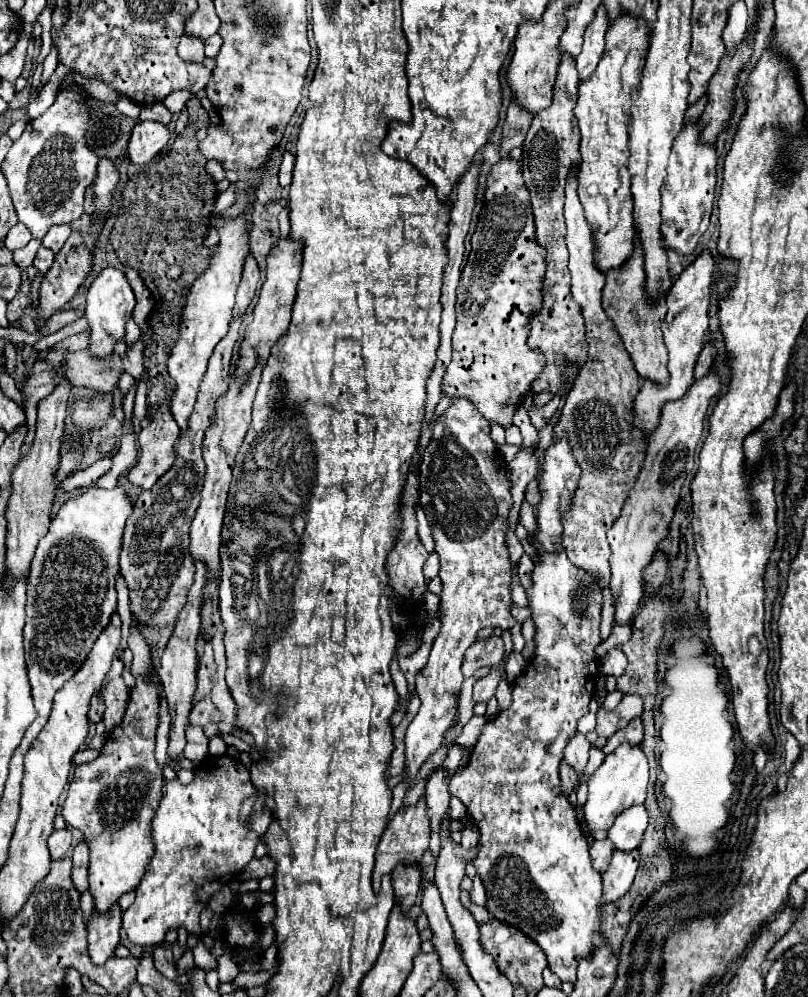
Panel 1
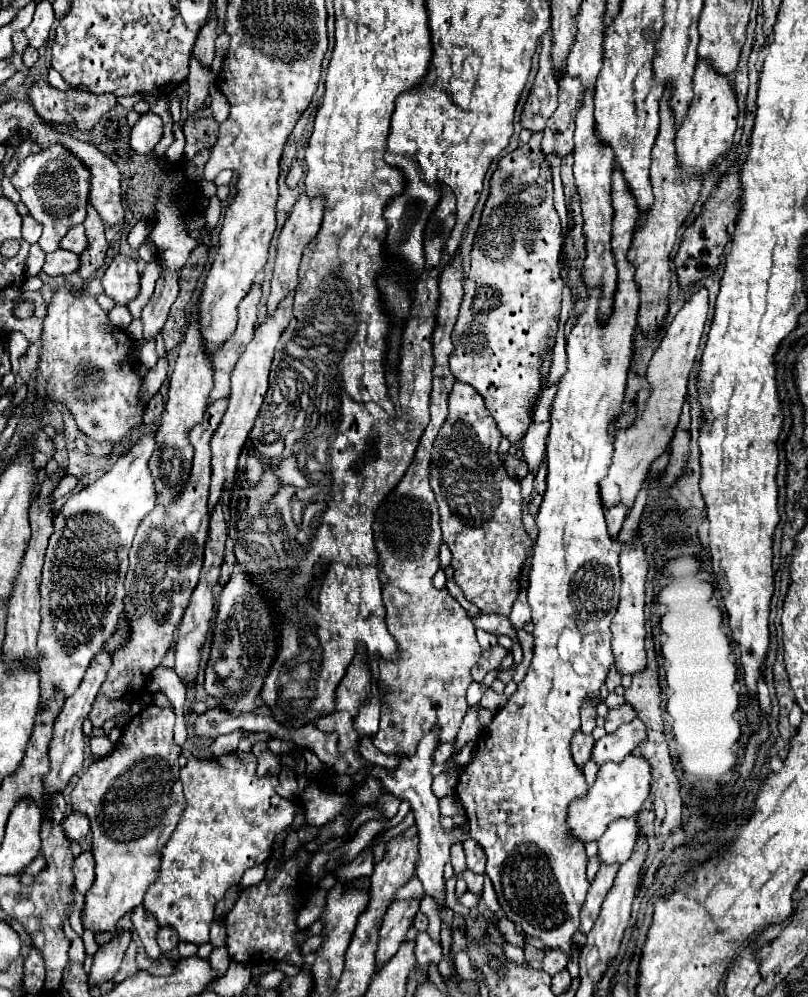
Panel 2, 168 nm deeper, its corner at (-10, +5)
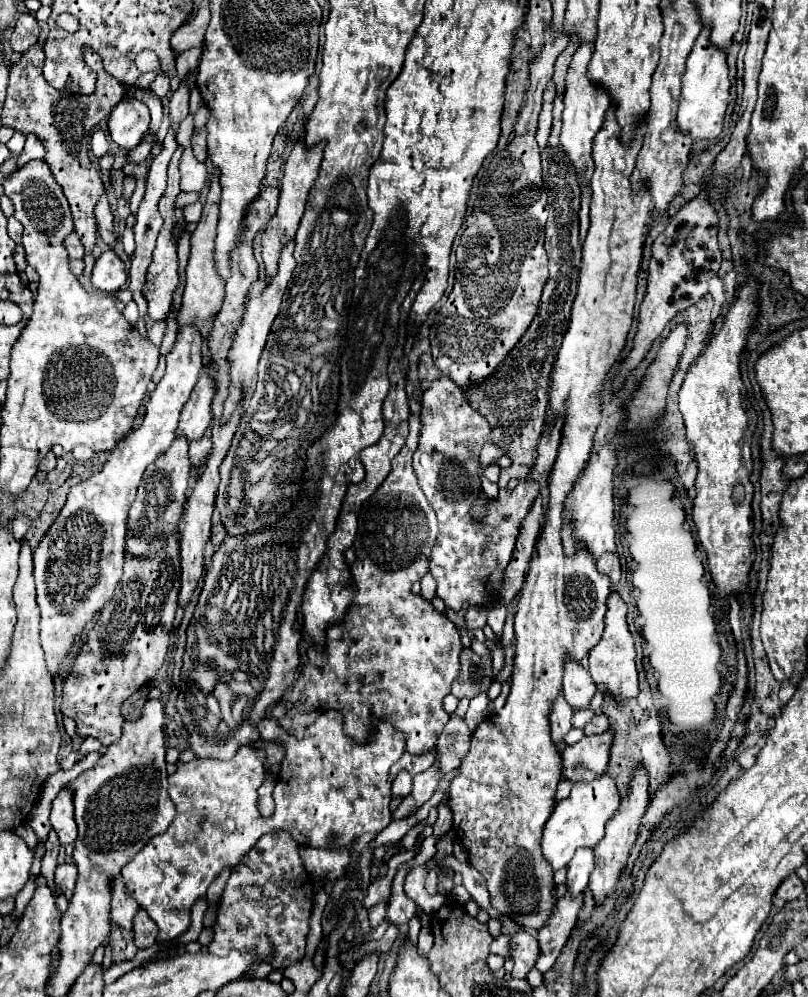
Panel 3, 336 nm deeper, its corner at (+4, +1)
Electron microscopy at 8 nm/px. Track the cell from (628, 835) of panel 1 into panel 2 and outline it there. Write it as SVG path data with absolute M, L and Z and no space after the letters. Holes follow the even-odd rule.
M637 815L613 821L607 827L607 831L601 835L601 839L597 841L599 845L597 855L599 855L601 865L625 863L633 853L635 835L637 835Z

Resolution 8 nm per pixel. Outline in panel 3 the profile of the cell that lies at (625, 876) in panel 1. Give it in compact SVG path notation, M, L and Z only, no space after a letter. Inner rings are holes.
M567 893L557 901L557 907L553 917L549 919L549 925L545 925L545 929L539 929L537 933L537 941L541 945L541 961L537 961L535 967L539 971L545 973L555 965L561 949L571 937L571 931L577 923L577 915L581 909L583 909L583 893L579 897L573 897Z

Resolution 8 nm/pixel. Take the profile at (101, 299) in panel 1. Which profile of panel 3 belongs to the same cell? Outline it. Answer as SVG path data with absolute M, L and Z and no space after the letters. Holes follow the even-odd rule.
M111 249L101 253L95 261L93 275L91 275L93 287L99 291L115 293L125 285L125 281L127 281L127 273L123 261Z

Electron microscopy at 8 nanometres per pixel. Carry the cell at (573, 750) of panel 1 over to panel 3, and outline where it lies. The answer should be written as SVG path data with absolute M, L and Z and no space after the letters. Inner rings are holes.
M565 665L565 685L563 695L571 709L585 709L589 707L595 695L595 683L589 673L581 665Z

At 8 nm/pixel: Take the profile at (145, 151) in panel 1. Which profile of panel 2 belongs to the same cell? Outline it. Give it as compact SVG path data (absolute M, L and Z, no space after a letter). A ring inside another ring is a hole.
M153 111L141 113L139 121L133 125L131 129L131 149L139 155L147 155L151 153L151 149L159 143L163 135L163 121L159 115L155 115Z

